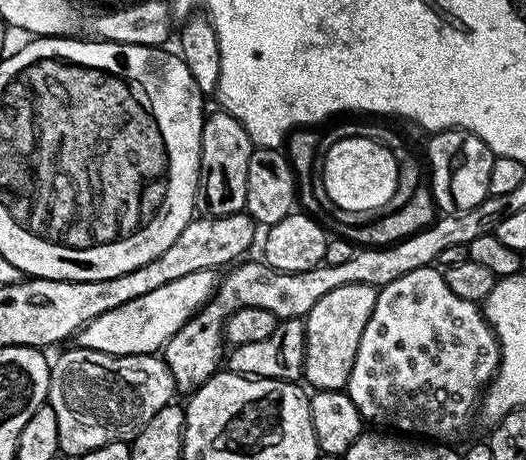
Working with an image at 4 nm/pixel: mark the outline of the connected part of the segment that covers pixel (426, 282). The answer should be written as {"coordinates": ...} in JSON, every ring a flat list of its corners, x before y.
{"coordinates":[[426,265,417,271,409,271,409,275,401,275,401,279,393,279,393,283,382,286,377,293,377,303,373,303,373,315,369,315,369,323,365,323,365,335,361,335,361,347,357,347,357,359,353,359,353,371,347,380,346,393,357,403,357,411,364,422,382,427,387,431,398,431,403,435,414,435,419,439,447,439,443,437,459,437,471,424,477,421,477,410,481,398,491,380,499,370,499,340,483,315,483,310,476,302,466,301,453,295,445,283,442,272,438,268]]}

